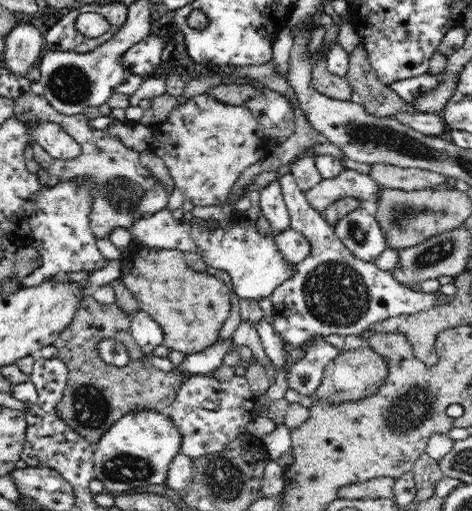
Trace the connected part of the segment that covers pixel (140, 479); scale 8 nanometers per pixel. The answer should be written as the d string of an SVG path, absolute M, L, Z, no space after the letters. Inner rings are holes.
M154 409L128 414L112 424L94 443L93 474L113 495L149 485L165 484L174 456L179 453L182 436L166 412Z

